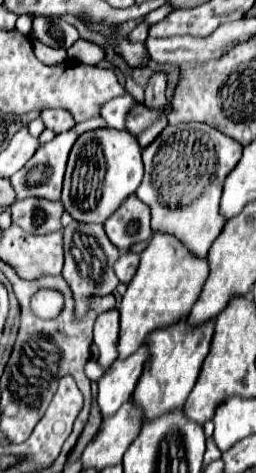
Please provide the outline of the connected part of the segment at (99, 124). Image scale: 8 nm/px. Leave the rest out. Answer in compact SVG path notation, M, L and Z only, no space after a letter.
M102 117L92 118L92 120L85 121L83 123L76 124L73 129L81 134L89 130L96 130L97 128L107 127L106 122Z

